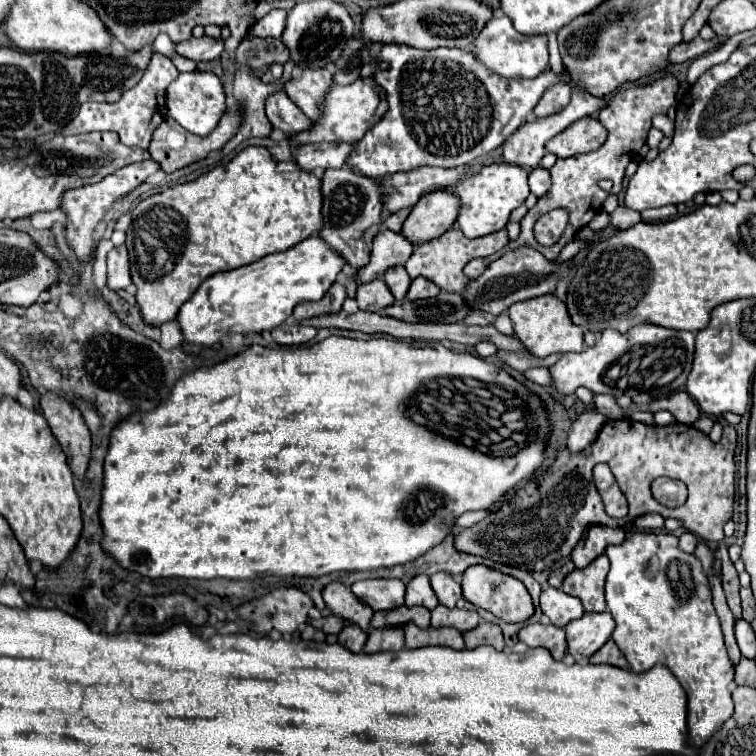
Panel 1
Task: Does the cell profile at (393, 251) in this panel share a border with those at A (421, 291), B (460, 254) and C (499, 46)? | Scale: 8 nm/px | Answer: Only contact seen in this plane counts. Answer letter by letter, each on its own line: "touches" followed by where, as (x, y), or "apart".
A: apart
B: touches (409, 255)
C: apart

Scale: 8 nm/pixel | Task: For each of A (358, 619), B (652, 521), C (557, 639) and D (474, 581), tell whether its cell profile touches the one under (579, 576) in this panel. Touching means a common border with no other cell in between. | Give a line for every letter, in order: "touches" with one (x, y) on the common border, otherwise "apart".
A: apart
B: apart
C: apart
D: apart

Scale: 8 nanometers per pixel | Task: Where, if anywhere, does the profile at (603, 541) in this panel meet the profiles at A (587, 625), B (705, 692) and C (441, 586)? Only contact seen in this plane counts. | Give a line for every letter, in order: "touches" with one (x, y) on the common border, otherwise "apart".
A: apart
B: touches (616, 544)
C: apart

